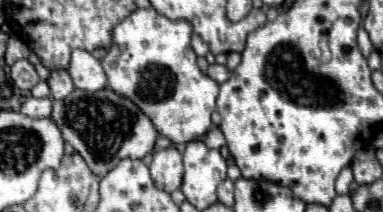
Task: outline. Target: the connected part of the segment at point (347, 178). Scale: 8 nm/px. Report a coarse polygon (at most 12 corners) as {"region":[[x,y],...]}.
{"region":[[345,166],[337,178],[337,194],[347,194],[353,182],[351,166]]}

